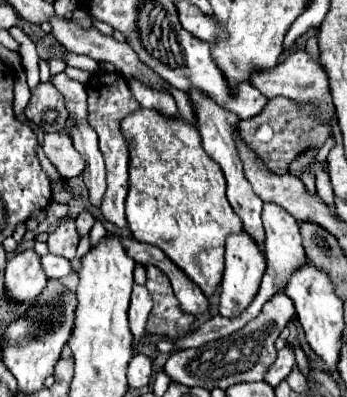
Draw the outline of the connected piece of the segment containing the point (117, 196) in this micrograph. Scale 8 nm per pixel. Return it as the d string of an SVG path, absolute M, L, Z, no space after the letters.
M66 68L66 74L82 84L92 86L94 92L98 92L98 100L90 102L90 110L88 110L88 122L90 126L96 130L98 138L100 138L100 152L104 156L106 162L106 180L108 180L108 188L106 194L102 198L102 214L106 220L110 220L112 224L116 224L118 228L126 226L126 216L124 216L124 202L126 202L126 194L128 194L128 144L124 140L124 136L120 134L120 120L128 114L132 114L134 110L140 108L140 104L134 100L126 80L120 74L96 74L92 78L90 72L78 70L78 68Z

